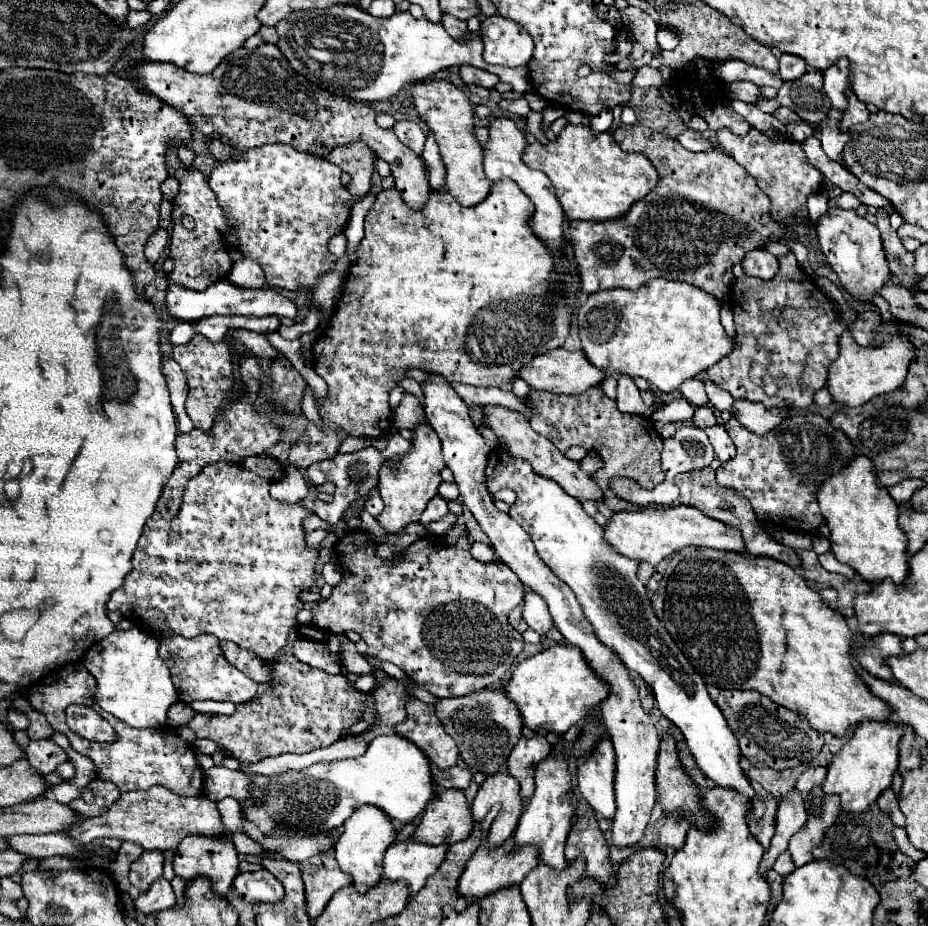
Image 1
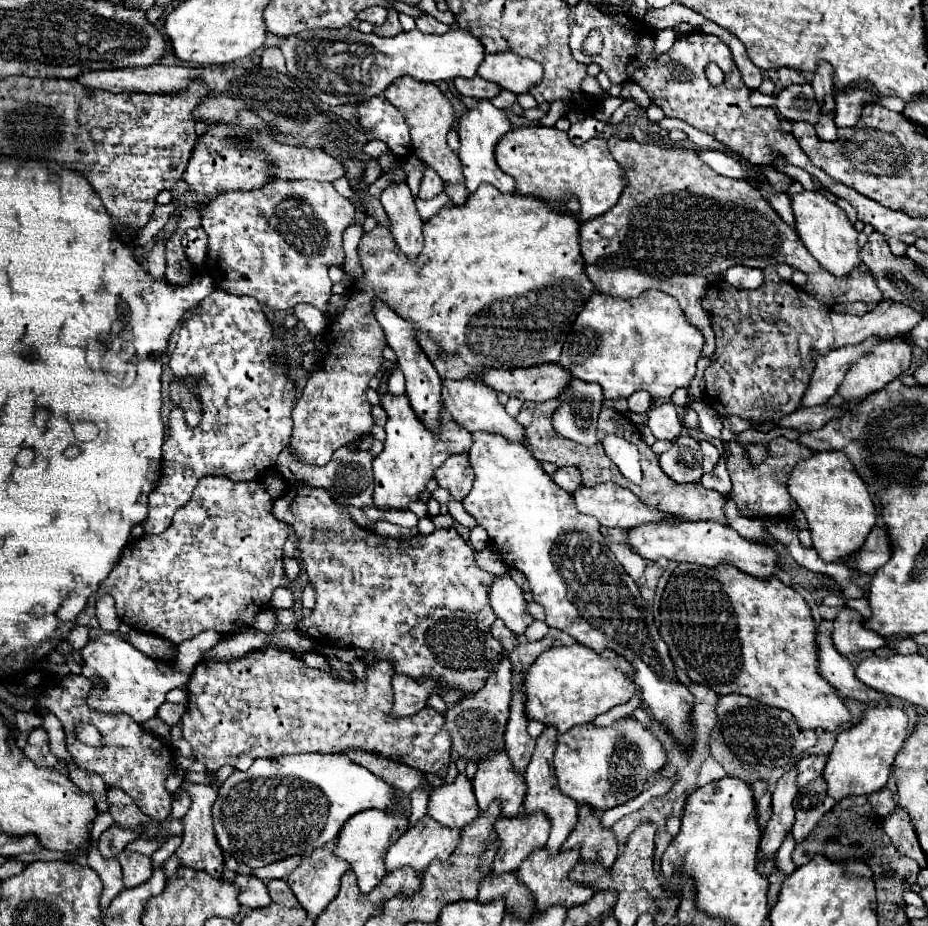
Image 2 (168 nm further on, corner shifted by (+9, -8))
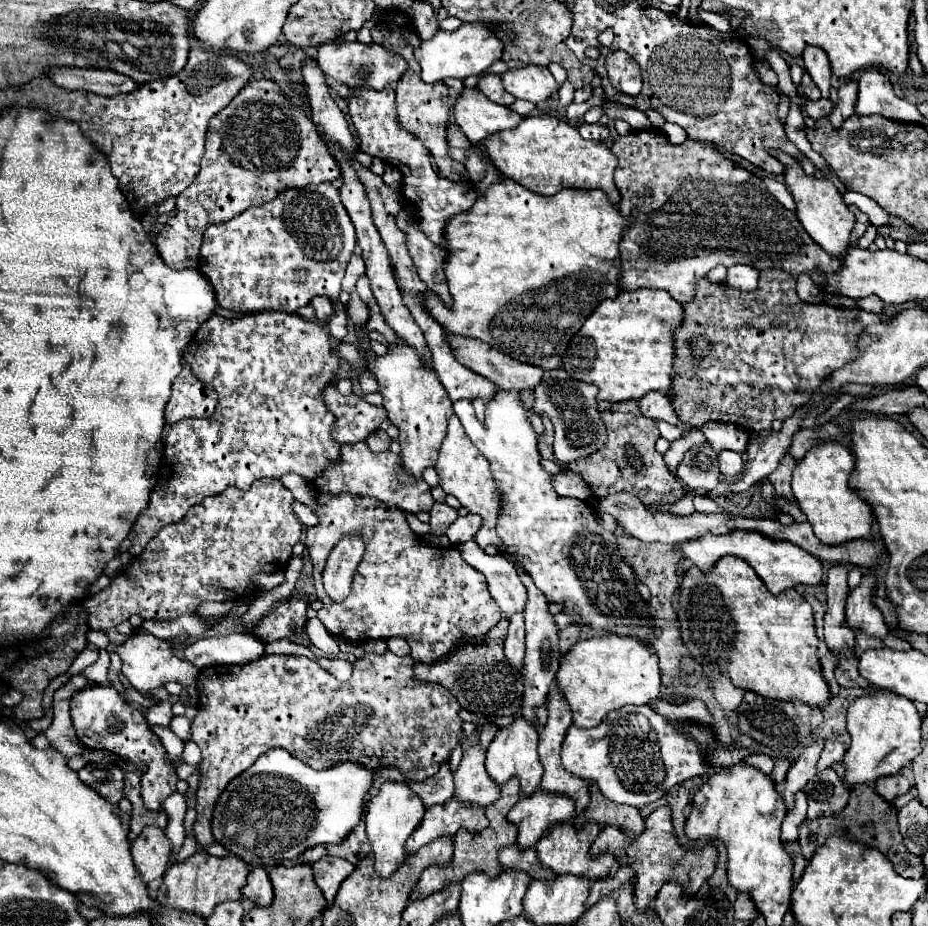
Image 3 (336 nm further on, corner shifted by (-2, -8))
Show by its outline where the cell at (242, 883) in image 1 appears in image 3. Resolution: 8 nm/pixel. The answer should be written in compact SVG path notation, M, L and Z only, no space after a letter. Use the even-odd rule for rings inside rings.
M253 867L247 877L247 885L241 889L241 893L255 905L269 905L273 901L273 887L267 871L263 867Z

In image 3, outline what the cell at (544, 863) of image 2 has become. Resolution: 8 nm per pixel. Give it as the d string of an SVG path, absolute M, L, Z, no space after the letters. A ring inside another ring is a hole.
M563 823L561 827L555 827L553 831L549 831L549 835L543 835L537 845L537 859L543 867L551 869L555 875L575 875L575 877L583 877L583 879L591 879L591 881L599 881L605 879L611 873L611 867L615 863L613 855L599 855L599 857L589 857L589 847L595 841L595 837L599 835L599 825L597 823L587 823L585 829L577 831L573 829L571 823Z

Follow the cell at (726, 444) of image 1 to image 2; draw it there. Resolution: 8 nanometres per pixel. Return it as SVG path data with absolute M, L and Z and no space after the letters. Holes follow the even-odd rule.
M702 441L700 445L702 445L702 453L704 453L704 471L714 471L714 467L720 461L720 451L708 441Z

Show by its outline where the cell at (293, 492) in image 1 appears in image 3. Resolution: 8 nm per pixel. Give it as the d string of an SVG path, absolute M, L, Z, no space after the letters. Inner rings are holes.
M325 493L317 495L315 515L319 517L319 525L307 527L305 547L313 561L313 579L315 579L317 597L323 601L323 607L317 611L317 617L325 625L325 629L337 639L349 643L361 643L367 639L387 641L389 637L403 637L409 643L411 657L415 661L437 663L437 659L455 651L457 647L461 647L461 643L473 645L473 641L481 641L487 635L487 631L501 621L501 609L497 607L497 603L493 603L493 597L489 595L485 575L481 575L481 571L465 563L461 551L455 545L433 547L421 541L407 525L401 509L385 509L375 499L361 495ZM345 535L361 537L361 541L365 543L365 553L357 567L351 595L343 603L335 603L321 587L321 571L327 563L331 549Z

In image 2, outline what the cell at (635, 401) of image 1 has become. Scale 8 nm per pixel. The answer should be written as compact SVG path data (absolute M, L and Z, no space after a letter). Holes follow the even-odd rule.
M668 401L656 403L650 409L648 427L650 427L650 431L654 433L656 439L668 439L668 441L674 441L684 431L684 427L682 427L682 423L676 415L676 407Z

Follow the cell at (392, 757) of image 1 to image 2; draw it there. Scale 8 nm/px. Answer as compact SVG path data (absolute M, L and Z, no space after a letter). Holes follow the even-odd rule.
M286 755L274 759L256 759L248 771L232 773L218 789L218 797L212 807L214 833L224 853L230 853L238 863L250 869L264 867L292 855L308 855L312 849L334 841L342 825L356 813L366 809L392 811L392 785L370 773L366 767L356 765L346 755Z

